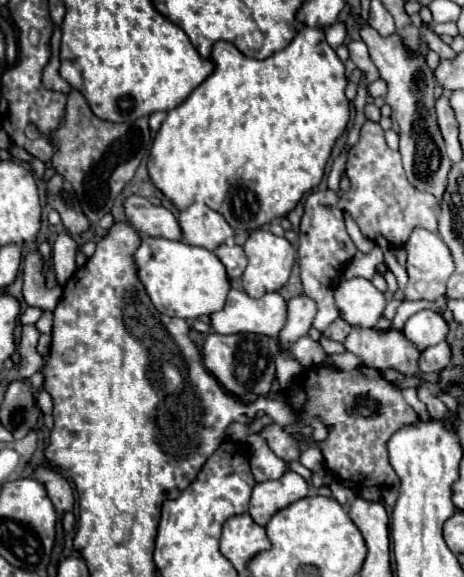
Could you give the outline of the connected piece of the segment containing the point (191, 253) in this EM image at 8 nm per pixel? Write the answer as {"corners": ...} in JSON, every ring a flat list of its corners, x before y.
{"corners":[[141,236,141,244,135,250,133,262,153,306,167,316,195,320,203,314,213,314,223,308,231,288,225,266,213,252,201,246,189,246,181,240,177,242,167,238]]}

